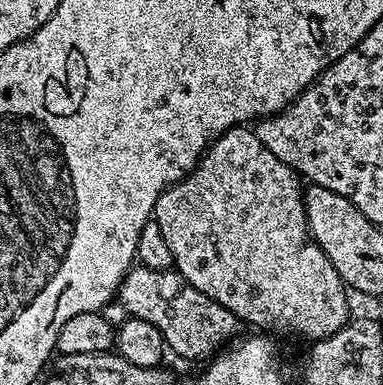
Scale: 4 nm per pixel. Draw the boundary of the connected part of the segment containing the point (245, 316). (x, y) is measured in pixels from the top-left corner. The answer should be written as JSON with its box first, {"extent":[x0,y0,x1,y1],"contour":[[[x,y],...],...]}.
{"extent":[153,126,349,342],"contour":[[[240,126],[231,128],[227,132],[221,133],[216,140],[212,140],[195,169],[184,180],[179,180],[170,188],[165,189],[155,203],[153,223],[161,226],[161,235],[165,237],[165,243],[169,245],[169,254],[173,254],[174,271],[182,274],[194,288],[201,290],[201,294],[205,294],[209,298],[213,298],[213,302],[225,306],[225,310],[232,312],[244,325],[252,324],[255,327],[252,329],[262,330],[267,334],[280,332],[283,336],[304,336],[307,342],[324,340],[326,336],[333,335],[349,322],[349,315],[347,316],[349,289],[337,274],[337,270],[333,270],[333,262],[329,262],[327,255],[311,239],[311,234],[307,230],[307,215],[303,209],[304,191],[305,188],[301,183],[299,173],[294,172],[289,166],[285,166],[285,162],[281,162],[281,158],[277,158],[272,152],[265,150],[265,146],[261,146],[261,138],[257,138],[250,127]]]}

